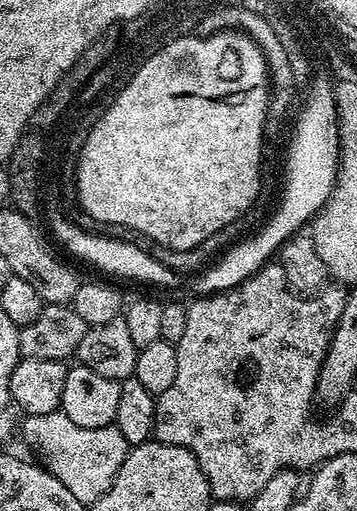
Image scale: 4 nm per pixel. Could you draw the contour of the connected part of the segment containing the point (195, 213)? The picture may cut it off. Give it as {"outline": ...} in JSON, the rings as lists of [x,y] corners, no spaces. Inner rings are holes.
{"outline":[[[220,31],[217,34],[200,36],[189,34],[184,39],[171,41],[161,52],[155,53],[151,58],[146,60],[133,76],[112,96],[111,102],[106,106],[97,119],[97,123],[90,128],[89,133],[85,136],[85,143],[81,146],[81,152],[77,156],[76,163],[76,198],[79,200],[79,207],[82,212],[91,217],[95,217],[99,221],[107,221],[115,225],[127,225],[131,229],[139,229],[139,233],[143,233],[147,237],[151,237],[160,243],[163,247],[170,247],[176,251],[186,251],[195,245],[199,245],[199,241],[207,241],[207,237],[211,237],[211,233],[215,233],[219,229],[236,224],[237,218],[252,205],[257,199],[257,194],[261,191],[261,146],[265,143],[265,118],[269,115],[269,95],[271,96],[271,72],[269,65],[265,61],[265,55],[261,52],[261,46],[254,39],[249,38],[244,31]]]}

